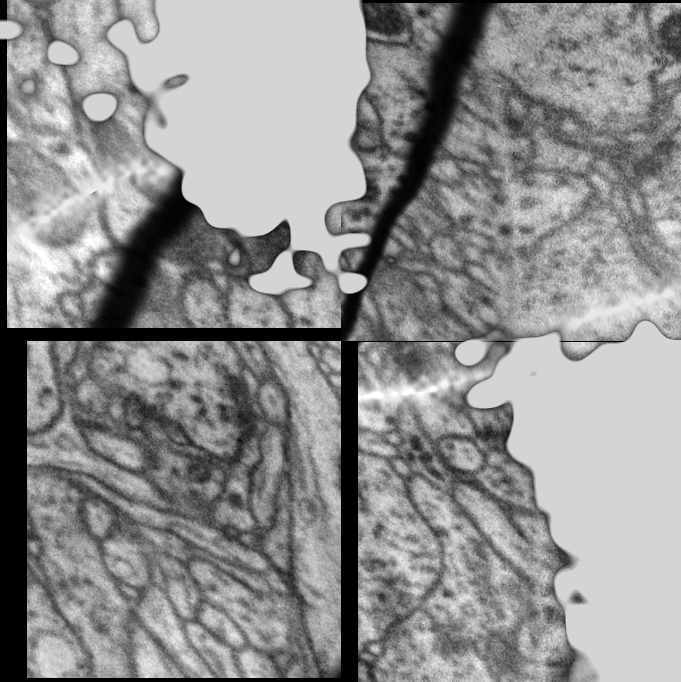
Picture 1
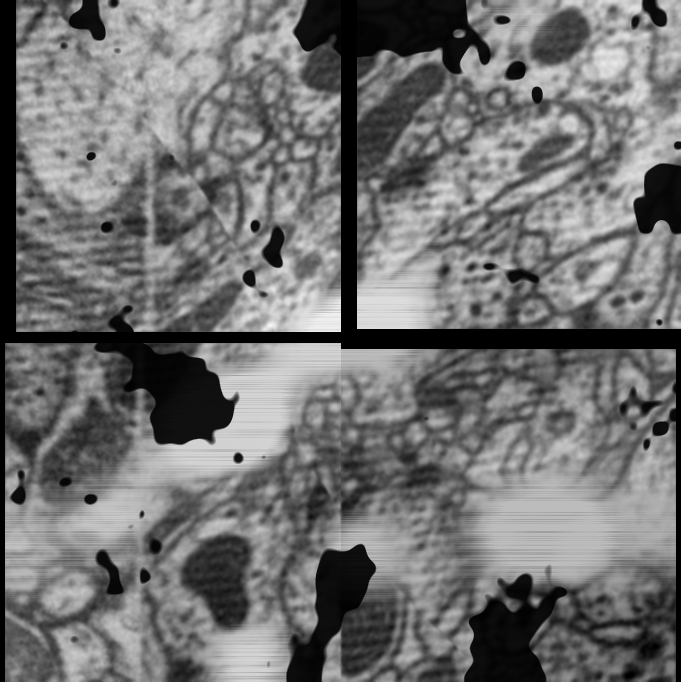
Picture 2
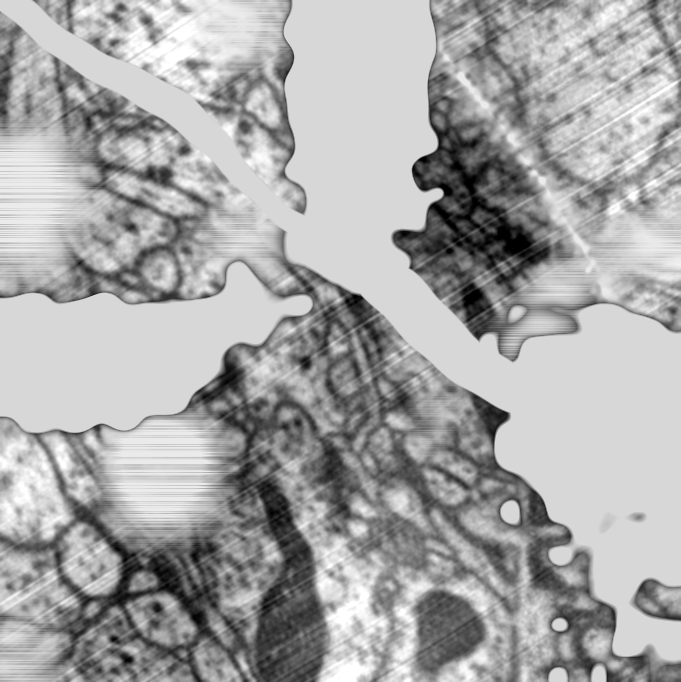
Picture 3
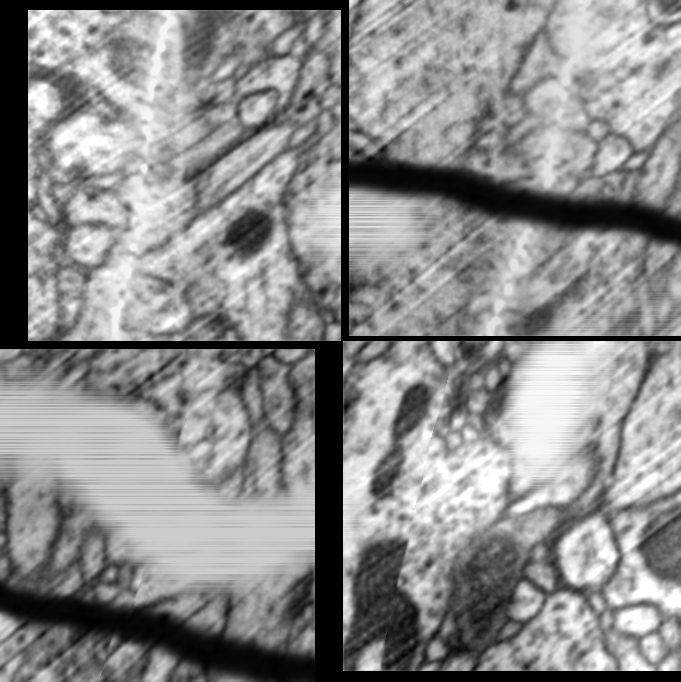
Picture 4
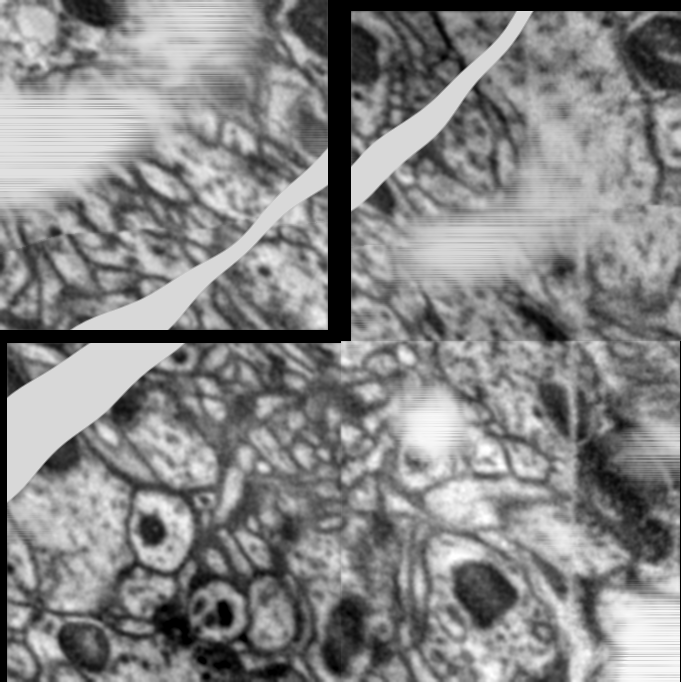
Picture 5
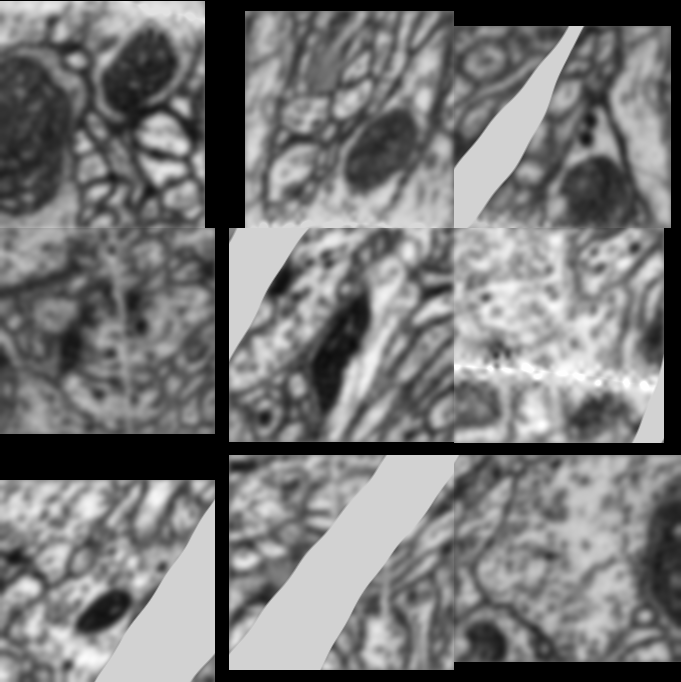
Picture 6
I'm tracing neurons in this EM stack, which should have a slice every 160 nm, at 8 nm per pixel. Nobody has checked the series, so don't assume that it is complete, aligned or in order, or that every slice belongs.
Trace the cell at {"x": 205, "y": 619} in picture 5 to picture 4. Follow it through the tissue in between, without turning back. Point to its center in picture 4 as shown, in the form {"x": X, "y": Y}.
{"x": 527, "y": 601}

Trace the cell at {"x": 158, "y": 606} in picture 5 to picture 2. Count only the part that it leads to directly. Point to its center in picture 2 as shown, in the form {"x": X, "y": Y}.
{"x": 628, "y": 593}

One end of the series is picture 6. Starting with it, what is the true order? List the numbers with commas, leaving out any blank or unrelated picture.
6, 1, 4, 3, 2, 5

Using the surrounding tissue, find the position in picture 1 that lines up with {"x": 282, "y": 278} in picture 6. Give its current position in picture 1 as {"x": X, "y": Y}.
{"x": 241, "y": 403}

